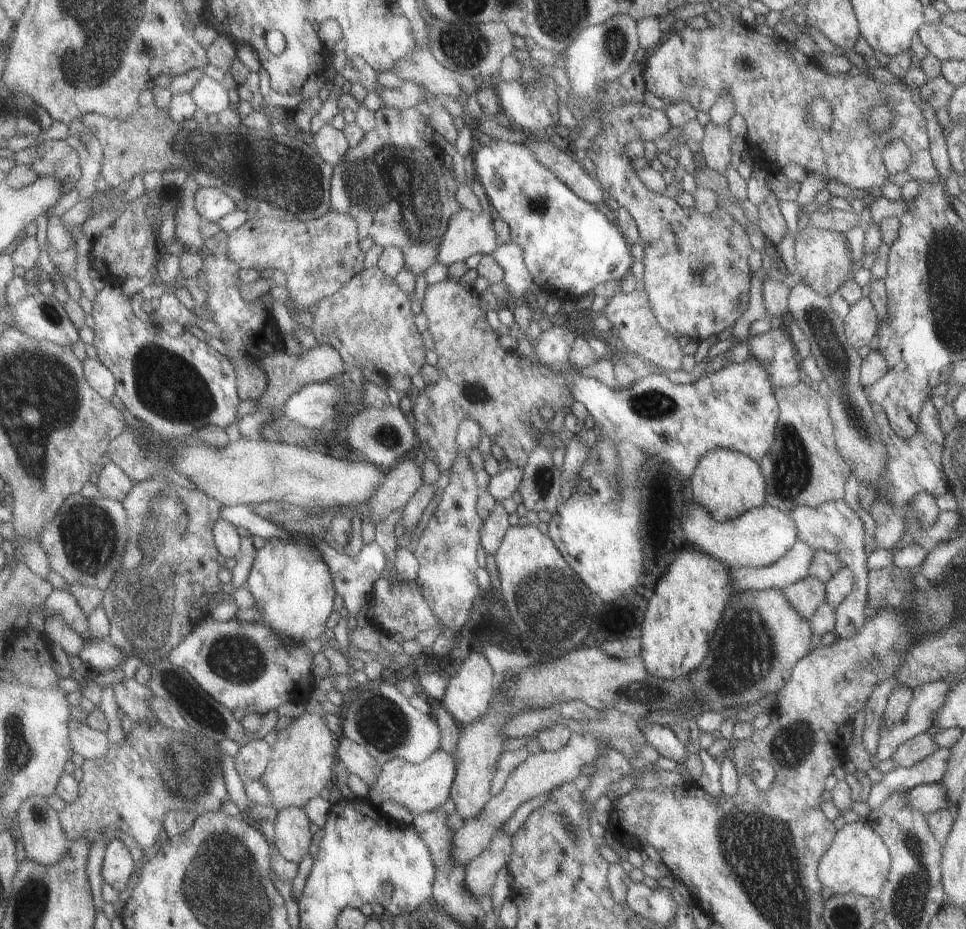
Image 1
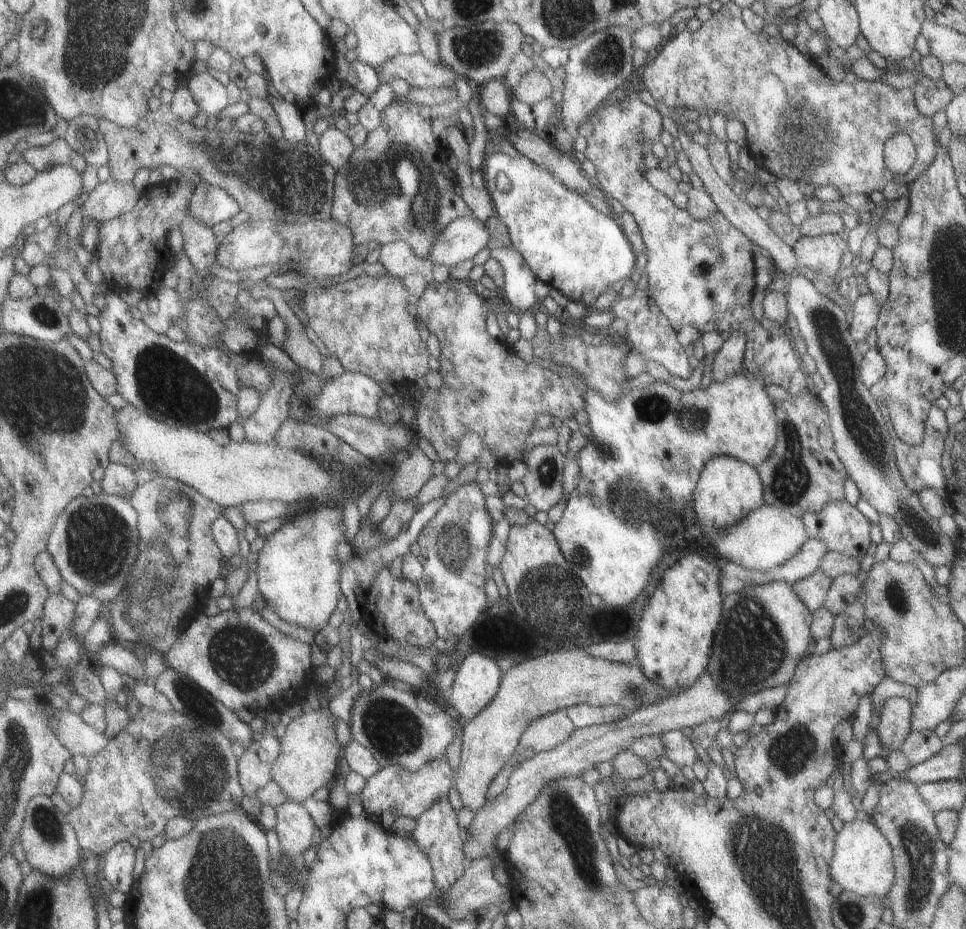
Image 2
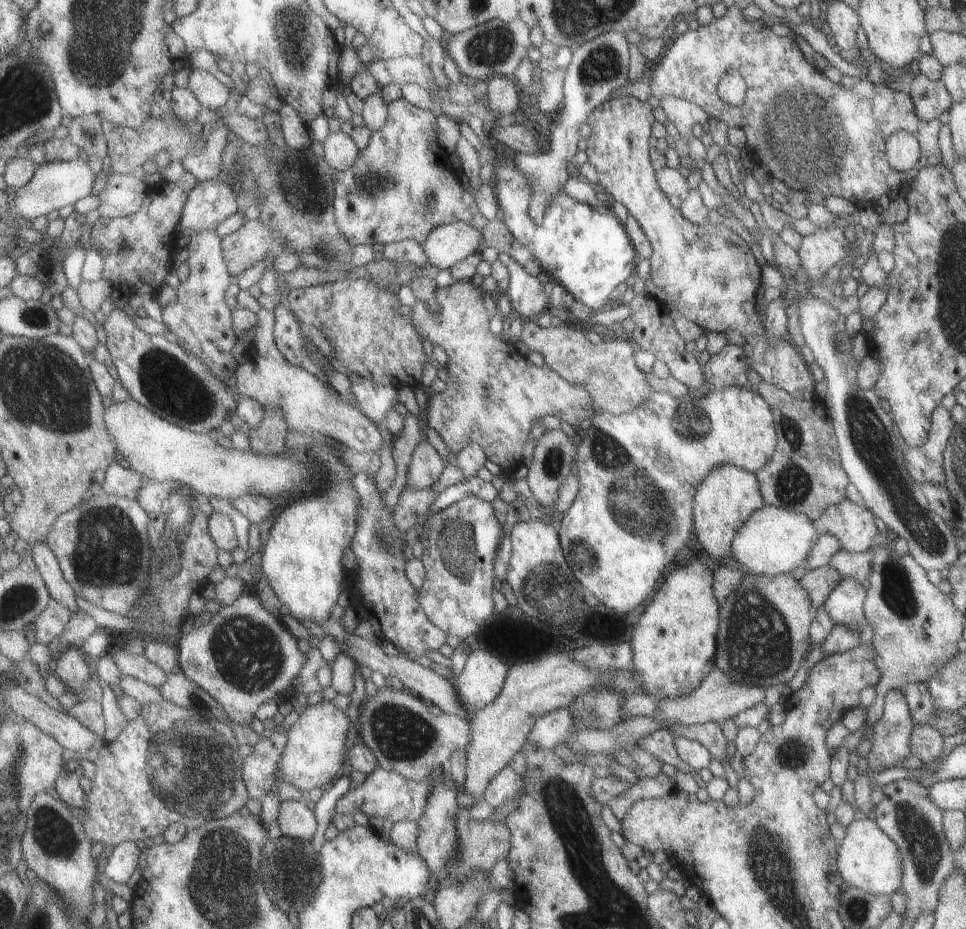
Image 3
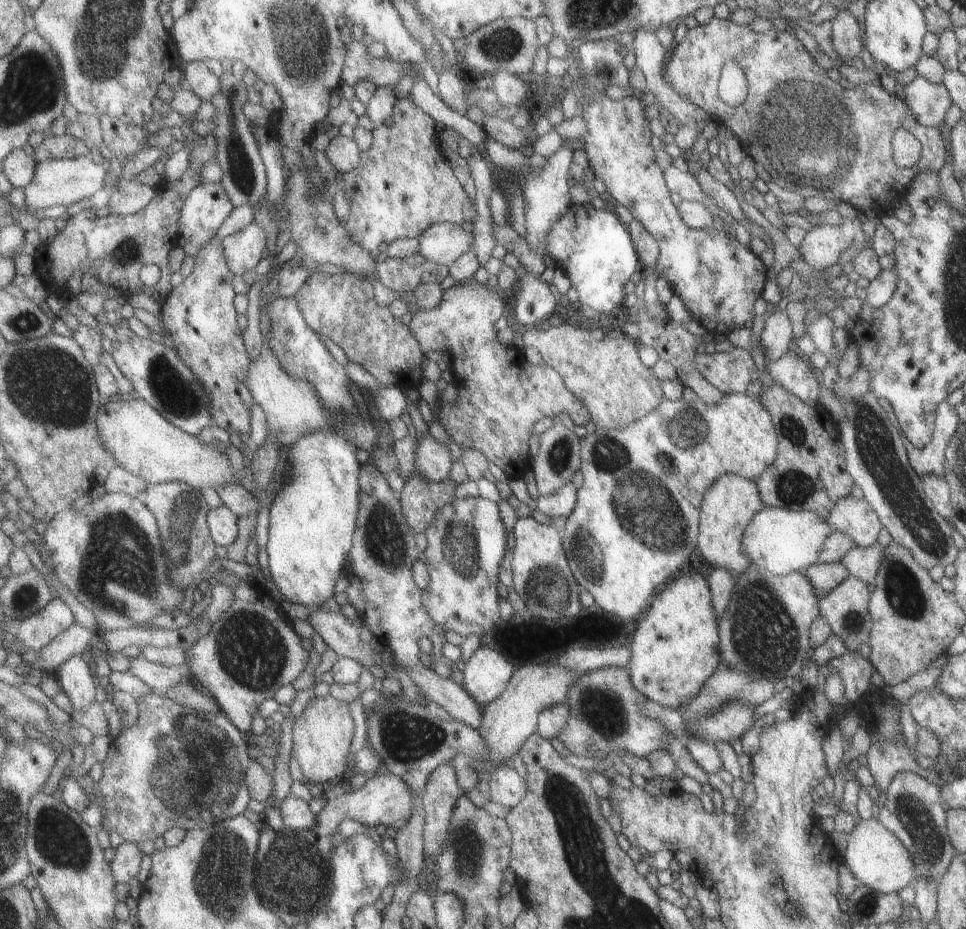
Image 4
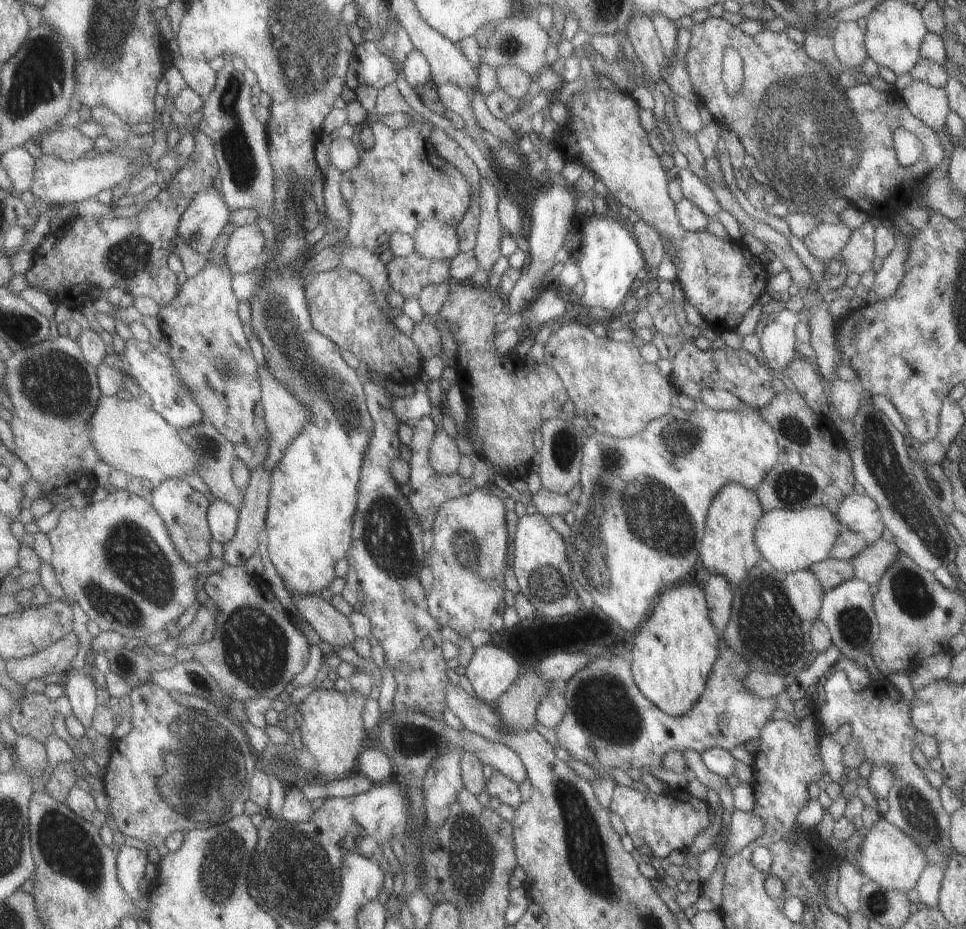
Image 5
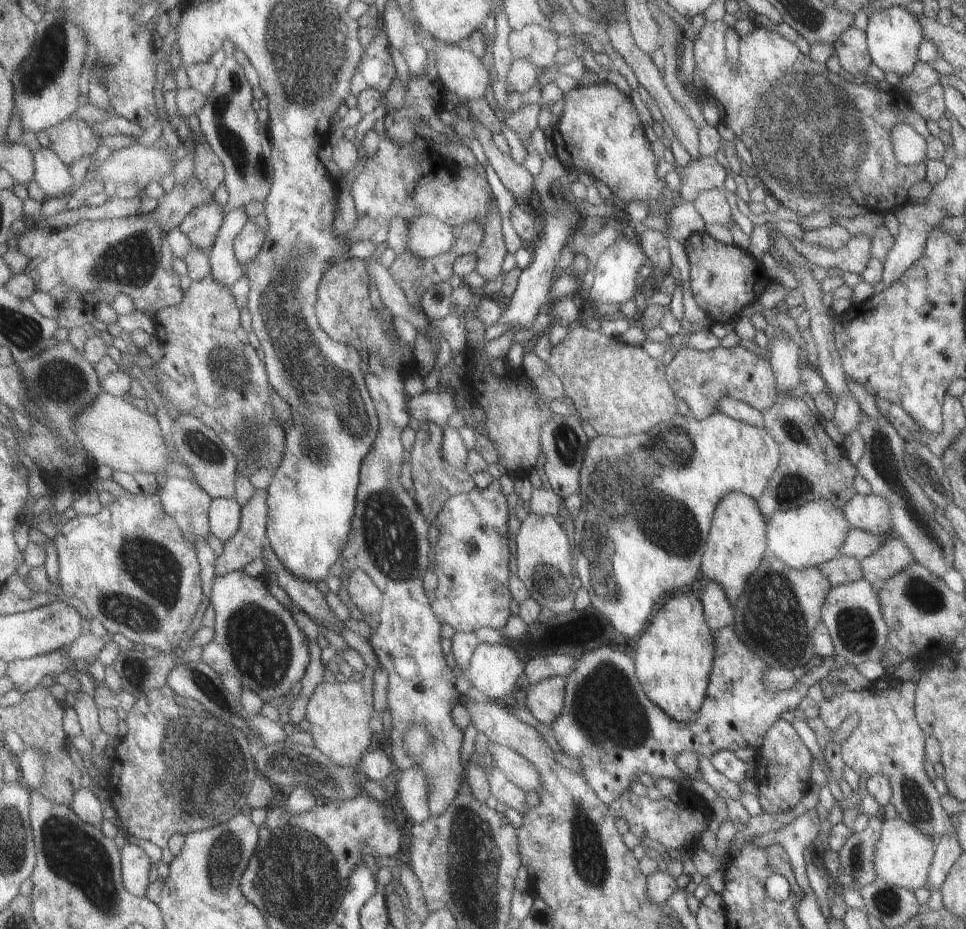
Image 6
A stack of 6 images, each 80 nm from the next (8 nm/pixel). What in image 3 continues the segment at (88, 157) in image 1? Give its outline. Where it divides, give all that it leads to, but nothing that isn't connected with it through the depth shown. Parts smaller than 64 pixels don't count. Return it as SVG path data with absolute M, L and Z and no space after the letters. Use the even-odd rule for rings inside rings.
M77 116L73 118L68 130L67 137L87 155L99 157L101 160L109 156L108 141L99 116Z

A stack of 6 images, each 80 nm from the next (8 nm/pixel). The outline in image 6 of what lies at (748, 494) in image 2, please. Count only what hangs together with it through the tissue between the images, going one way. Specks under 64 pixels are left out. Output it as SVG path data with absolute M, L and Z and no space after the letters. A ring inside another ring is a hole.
M728 492L715 507L708 528L701 558L701 574L716 582L733 604L745 588L747 579L765 557L765 520L757 503L738 492Z

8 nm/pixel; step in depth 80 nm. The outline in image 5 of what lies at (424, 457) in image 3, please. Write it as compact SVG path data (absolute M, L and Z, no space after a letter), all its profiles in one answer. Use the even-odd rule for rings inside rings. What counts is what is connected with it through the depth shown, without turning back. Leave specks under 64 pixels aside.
M441 428L436 434L430 450L433 468L441 474L455 474L460 469L463 455L458 441L449 436L445 432L445 428Z

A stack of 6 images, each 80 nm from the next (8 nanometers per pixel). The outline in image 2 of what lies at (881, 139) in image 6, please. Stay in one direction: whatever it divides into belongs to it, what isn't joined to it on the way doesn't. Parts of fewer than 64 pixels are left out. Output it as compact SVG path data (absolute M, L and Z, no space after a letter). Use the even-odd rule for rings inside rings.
M730 1L727 4L721 4L721 8L717 12L713 13L711 18L706 22L701 23L701 26L691 32L689 29L682 30L679 34L672 32L671 35L663 41L663 43L657 48L657 51L652 53L638 70L638 76L640 77L641 88L648 90L649 94L657 101L657 103L664 104L667 107L683 107L695 110L699 115L706 115L707 117L713 115L713 112L719 110L723 116L729 118L735 118L739 120L744 127L744 134L746 137L746 148L749 157L753 159L756 166L763 168L771 175L778 178L787 178L788 180L801 181L807 180L815 184L815 186L824 186L831 184L837 188L841 195L846 194L864 194L868 195L873 190L880 191L887 184L887 182L893 182L895 184L909 185L919 174L923 174L927 168L933 162L933 156L935 155L935 141L936 127L932 125L932 118L925 117L919 114L915 108L913 92L909 88L892 88L883 84L880 81L867 81L857 78L855 82L847 84L842 80L833 80L823 74L814 59L803 56L790 42L786 42L780 35L768 36L765 32L749 32L743 25L741 19L741 9ZM895 134L905 134L911 142L913 142L915 150L915 160L907 172L903 175L895 175L887 168L885 168L882 160L882 149L885 144L885 140L895 136Z

